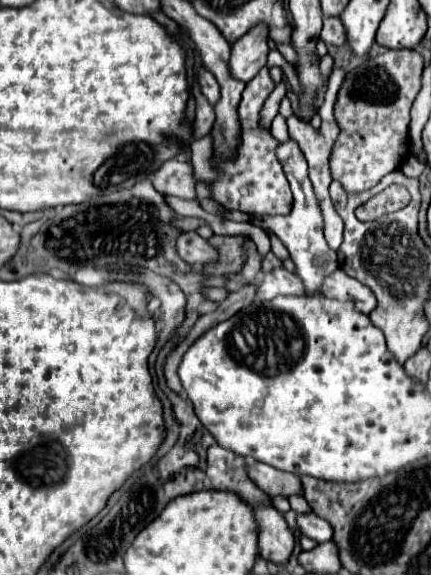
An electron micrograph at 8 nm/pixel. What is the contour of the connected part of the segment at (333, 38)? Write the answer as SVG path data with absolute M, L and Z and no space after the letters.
M324 17L324 27L320 33L320 39L326 45L344 45L346 43L346 29L342 27L342 21Z

